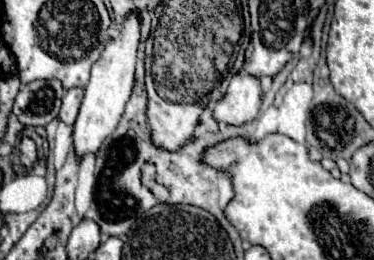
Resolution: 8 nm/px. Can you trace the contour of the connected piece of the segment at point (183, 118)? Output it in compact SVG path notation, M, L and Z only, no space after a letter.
M153 41L145 42L145 85L148 95L147 119L153 129L153 143L177 151L183 147L197 127L203 107L199 103L169 103L155 91L151 66L153 63Z

